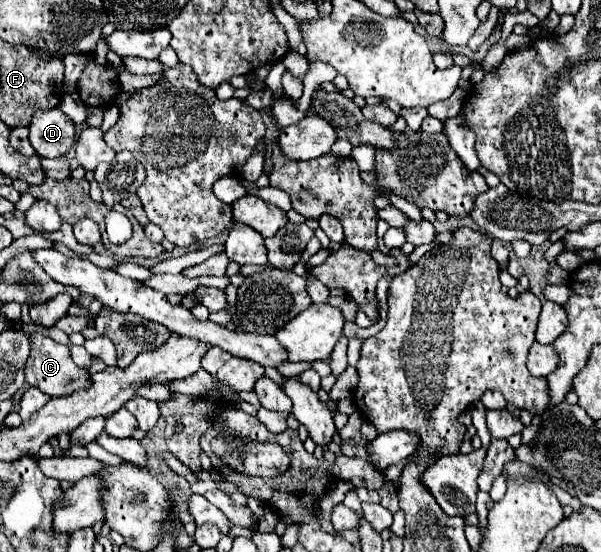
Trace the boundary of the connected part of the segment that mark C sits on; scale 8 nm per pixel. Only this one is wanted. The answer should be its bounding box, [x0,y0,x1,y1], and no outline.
[26,335,92,397]

